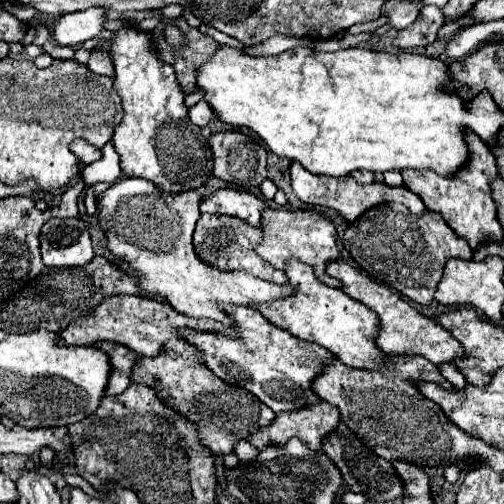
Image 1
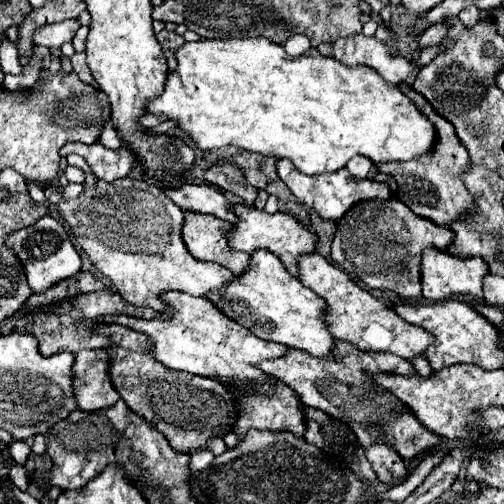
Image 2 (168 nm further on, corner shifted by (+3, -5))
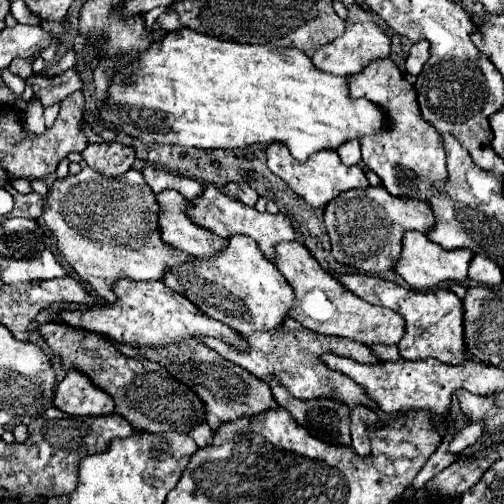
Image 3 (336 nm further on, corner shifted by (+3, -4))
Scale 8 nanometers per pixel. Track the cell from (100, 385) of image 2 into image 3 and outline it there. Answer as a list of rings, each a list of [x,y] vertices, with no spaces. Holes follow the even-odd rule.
[[[68,371],[64,381],[56,385],[52,403],[56,409],[76,417],[110,415],[114,411],[112,397],[96,389],[90,379],[78,371]]]

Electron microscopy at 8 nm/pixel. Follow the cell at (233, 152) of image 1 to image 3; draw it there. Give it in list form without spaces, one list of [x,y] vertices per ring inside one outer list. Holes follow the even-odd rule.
[[[228,183],[226,185],[226,193],[230,197],[238,199],[240,203],[248,205],[248,207],[254,207],[256,201],[258,201],[258,193],[252,187],[242,187],[242,185],[236,185],[236,183]]]

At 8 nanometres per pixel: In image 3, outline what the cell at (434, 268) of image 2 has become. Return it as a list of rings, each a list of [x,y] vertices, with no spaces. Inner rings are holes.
[[[408,231],[402,239],[402,251],[400,259],[396,259],[394,271],[412,287],[420,291],[428,291],[440,285],[440,281],[464,281],[468,277],[468,263],[472,259],[470,249],[456,249],[456,251],[444,251],[440,245],[432,243],[424,233]]]

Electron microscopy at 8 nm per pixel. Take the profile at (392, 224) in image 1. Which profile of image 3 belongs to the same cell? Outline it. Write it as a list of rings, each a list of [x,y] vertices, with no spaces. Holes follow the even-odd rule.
[[[366,187],[344,191],[332,199],[324,207],[324,225],[330,235],[332,255],[338,263],[362,273],[382,273],[394,269],[404,231],[426,233],[434,225],[434,217],[424,201],[394,197],[384,187]]]

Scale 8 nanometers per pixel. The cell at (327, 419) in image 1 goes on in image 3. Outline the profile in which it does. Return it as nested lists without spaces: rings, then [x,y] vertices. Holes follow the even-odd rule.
[[[108,339],[108,341],[112,345],[116,345],[124,357],[142,357],[142,359],[154,361],[160,367],[164,367],[176,381],[186,383],[192,391],[196,391],[198,399],[204,403],[206,421],[212,429],[218,429],[224,421],[234,421],[242,415],[250,417],[264,409],[276,407],[270,387],[262,379],[244,371],[236,363],[222,359],[216,351],[208,349],[206,345],[198,343],[196,339],[186,339],[184,343],[176,343],[176,345],[168,345],[168,347],[138,347],[138,349],[128,347],[124,343],[116,343],[114,339]]]

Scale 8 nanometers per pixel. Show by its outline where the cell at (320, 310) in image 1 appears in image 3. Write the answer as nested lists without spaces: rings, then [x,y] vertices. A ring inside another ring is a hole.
[[[232,235],[228,245],[208,259],[196,257],[180,267],[172,267],[170,275],[164,277],[162,283],[192,301],[204,315],[246,335],[278,329],[294,303],[294,293],[288,281],[274,263],[264,259],[248,235]]]

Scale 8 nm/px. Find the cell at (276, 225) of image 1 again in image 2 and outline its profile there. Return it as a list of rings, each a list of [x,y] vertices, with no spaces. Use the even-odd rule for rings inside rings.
[[[236,204],[234,210],[238,214],[238,222],[234,224],[234,234],[230,238],[230,248],[242,250],[242,252],[248,252],[248,254],[252,254],[252,252],[256,252],[260,248],[268,250],[268,252],[274,252],[282,260],[284,268],[292,276],[298,278],[300,272],[298,272],[296,258],[302,256],[302,254],[314,252],[318,236],[312,234],[310,230],[306,230],[304,226],[296,224],[296,220],[290,214],[282,214],[282,212],[266,214],[264,210],[256,210],[254,206],[246,206],[246,204]]]

